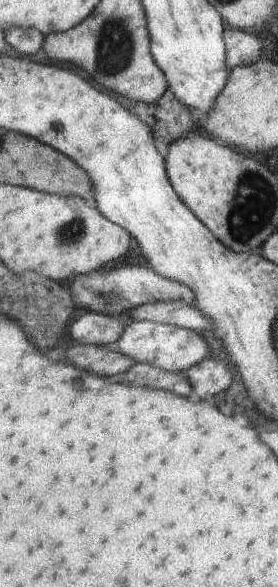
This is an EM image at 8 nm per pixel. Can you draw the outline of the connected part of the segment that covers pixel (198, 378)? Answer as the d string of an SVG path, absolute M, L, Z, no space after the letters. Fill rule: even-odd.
M207 358L193 368L184 371L184 377L191 383L197 396L207 400L209 396L217 396L231 388L233 374L231 374L229 360L214 360Z

